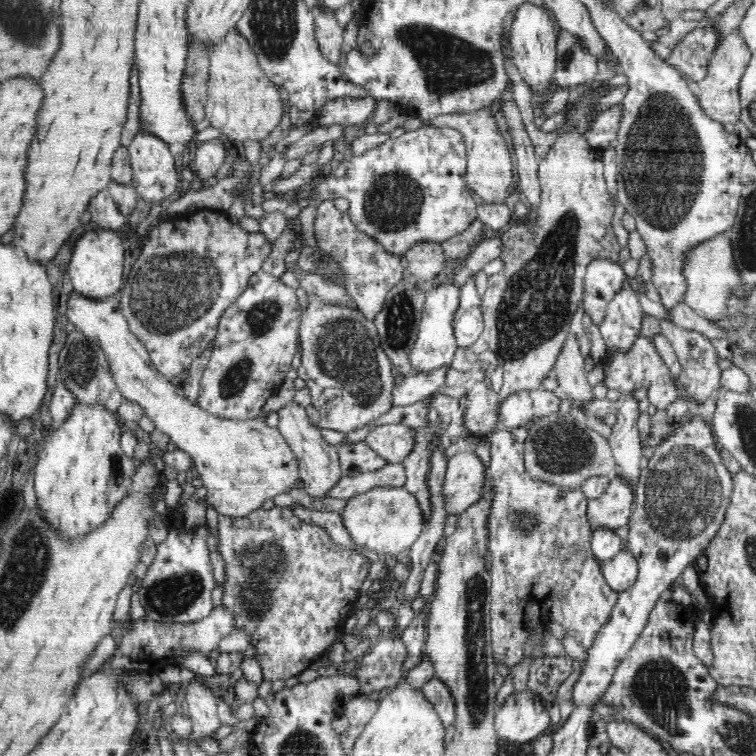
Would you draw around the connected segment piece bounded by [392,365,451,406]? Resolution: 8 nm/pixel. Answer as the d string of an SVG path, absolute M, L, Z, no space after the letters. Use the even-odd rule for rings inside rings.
M446 365L429 373L405 377L404 381L393 390L392 406L408 406L438 392L439 387L445 385L446 372L450 367L451 365Z

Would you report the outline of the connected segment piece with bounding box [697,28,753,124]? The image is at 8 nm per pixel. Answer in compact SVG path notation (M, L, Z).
M734 28L728 36L720 37L718 46L714 49L712 60L710 60L709 65L707 66L707 75L700 82L697 82L698 90L700 90L700 93L697 96L699 105L710 118L722 122L723 124L735 124L735 122L739 120L739 116L741 115L739 82L752 55L751 50L747 47L742 35L739 33L739 28Z

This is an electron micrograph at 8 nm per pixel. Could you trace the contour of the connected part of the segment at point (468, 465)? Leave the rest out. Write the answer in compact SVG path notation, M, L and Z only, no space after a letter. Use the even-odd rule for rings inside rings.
M475 451L458 452L447 460L442 486L445 511L447 514L462 514L482 498L486 486L491 486L491 492L494 492L489 468L484 468Z

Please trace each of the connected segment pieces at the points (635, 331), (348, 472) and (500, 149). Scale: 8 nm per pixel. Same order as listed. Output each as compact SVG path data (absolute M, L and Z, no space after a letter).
M623 288L618 294L614 295L614 298L608 303L604 320L598 324L608 351L628 352L628 350L632 350L632 343L640 335L640 326L644 314L637 290Z
M366 441L340 444L337 446L341 474L344 476L356 476L364 472L374 472L384 468L387 460L382 458L375 450L372 450Z
M497 103L464 114L442 114L431 118L430 126L450 127L462 133L467 152L466 178L469 187L485 202L502 203L512 182L512 160L506 141L498 131L493 114L496 106Z

